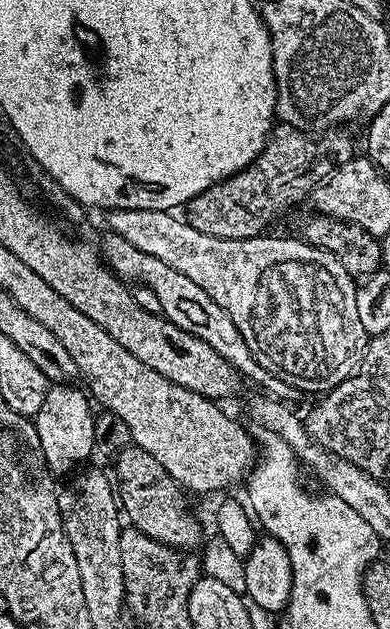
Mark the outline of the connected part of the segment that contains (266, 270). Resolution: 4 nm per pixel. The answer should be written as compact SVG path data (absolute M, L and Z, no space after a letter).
M114 209L107 214L107 228L111 232L122 235L122 239L126 239L126 243L132 243L134 247L146 251L146 255L154 255L154 259L162 259L162 263L174 267L174 271L182 271L182 275L186 275L186 279L198 283L198 287L202 287L202 291L206 291L206 295L210 295L210 299L214 299L214 303L218 303L218 307L222 307L222 311L226 311L226 315L230 315L230 319L234 319L234 327L238 327L238 331L242 331L242 339L246 343L246 347L250 347L257 363L266 367L266 371L270 371L270 375L282 379L294 391L300 392L301 389L304 393L323 395L359 370L360 362L364 360L364 348L368 346L370 338L358 319L358 307L354 307L356 281L353 274L348 273L346 267L342 267L342 263L338 263L334 254L325 249L320 249L316 245L308 244L299 236L296 236L296 238L261 235L259 237L247 237L241 241L211 237L202 231L194 231L194 227L190 227L187 220L180 218L179 221L176 216L175 212L163 209Z

